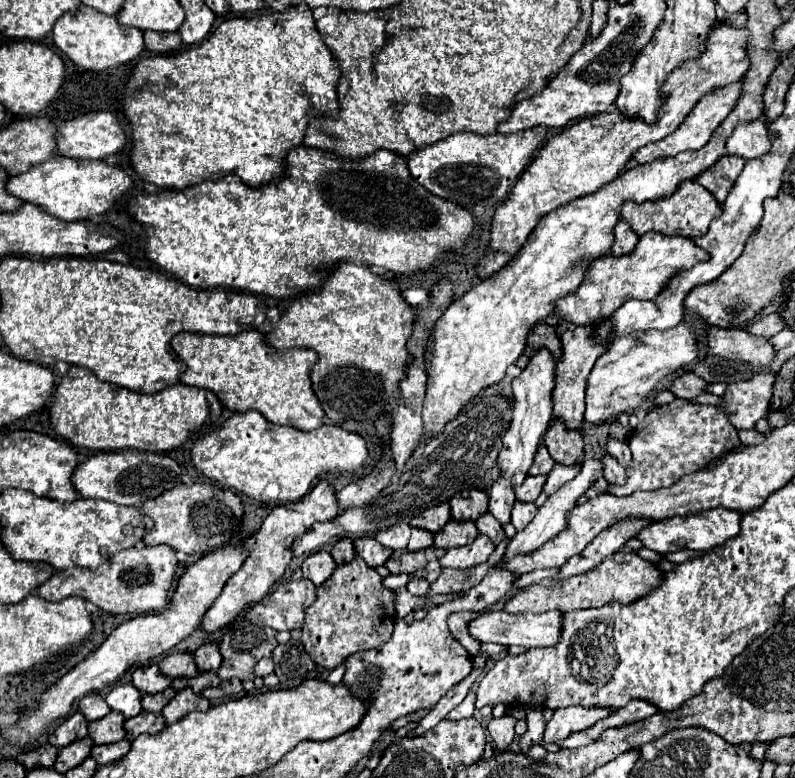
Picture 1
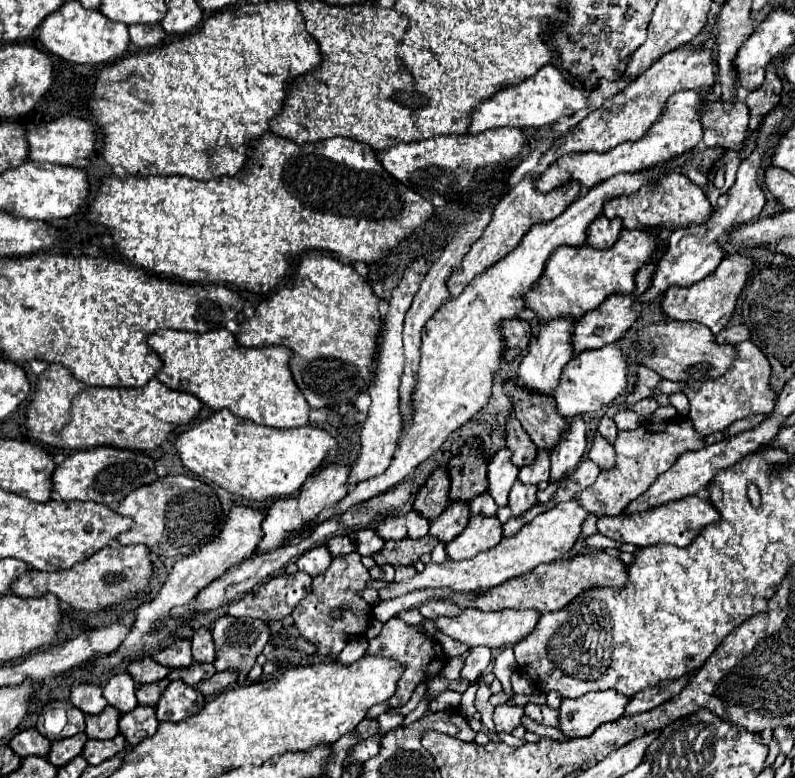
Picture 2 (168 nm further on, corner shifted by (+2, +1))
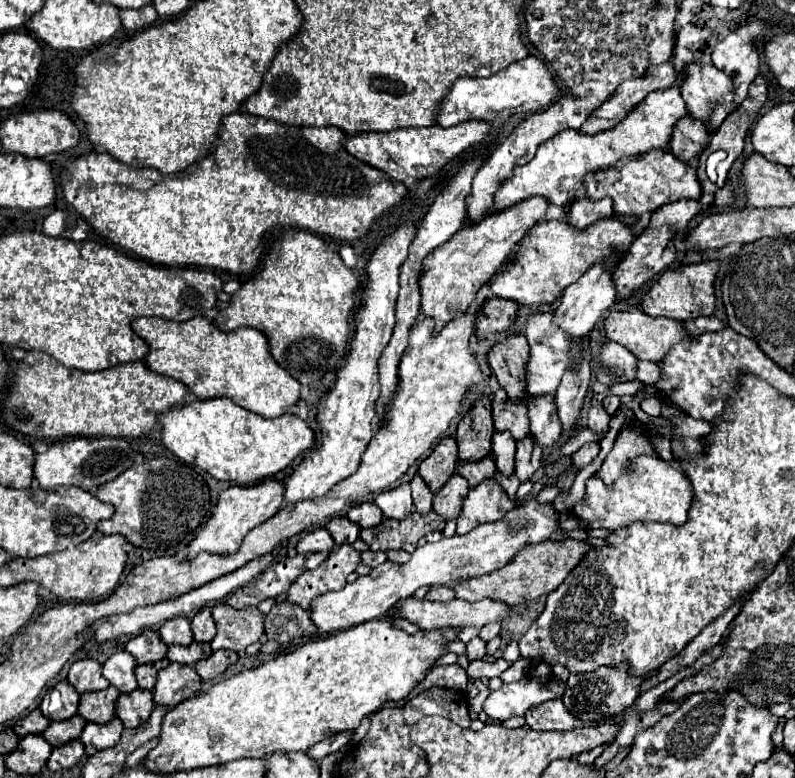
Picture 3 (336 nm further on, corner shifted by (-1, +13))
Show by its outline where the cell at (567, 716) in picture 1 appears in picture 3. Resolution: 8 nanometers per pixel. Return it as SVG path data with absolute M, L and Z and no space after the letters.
M625 663L621 667L599 667L593 673L585 675L569 675L565 683L565 693L563 693L563 703L567 711L571 711L577 719L583 723L597 723L605 717L615 717L623 713L627 707L635 703L639 697L639 685L643 683L643 677L635 677L627 673Z

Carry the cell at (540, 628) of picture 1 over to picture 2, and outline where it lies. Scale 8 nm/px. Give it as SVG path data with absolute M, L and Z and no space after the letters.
M462 609L460 615L456 617L438 617L436 629L460 643L466 643L468 647L476 647L476 645L486 645L486 647L508 647L510 643L518 643L522 639L526 639L536 623L540 619L540 613L534 609L526 609L526 611L514 611L514 609L502 609L502 611L492 611L492 613L484 613L478 609Z

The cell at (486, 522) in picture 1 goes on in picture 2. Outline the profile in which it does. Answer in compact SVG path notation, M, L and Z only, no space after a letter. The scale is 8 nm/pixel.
M490 493L478 495L478 499L472 499L468 505L470 505L472 515L486 515L486 517L496 515L496 509L498 509L494 499L490 499Z

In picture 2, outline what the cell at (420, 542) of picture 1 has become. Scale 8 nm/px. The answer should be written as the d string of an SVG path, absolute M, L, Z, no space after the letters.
M408 511L406 513L406 527L408 527L408 535L412 539L420 539L428 533L428 519L418 515L416 511Z

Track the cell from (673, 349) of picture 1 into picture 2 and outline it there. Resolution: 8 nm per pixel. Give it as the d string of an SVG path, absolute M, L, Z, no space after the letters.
M616 343L606 345L602 349L582 351L582 355L576 355L566 363L560 375L560 383L554 389L552 399L558 407L558 413L562 417L574 417L576 413L582 415L588 411L606 409L616 397L626 393L626 373L626 361L622 349L616 347Z

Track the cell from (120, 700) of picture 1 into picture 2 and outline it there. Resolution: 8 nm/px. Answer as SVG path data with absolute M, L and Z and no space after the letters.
M120 673L120 675L110 677L108 683L102 689L102 695L120 713L128 713L138 705L138 701L136 701L136 683L128 673Z

